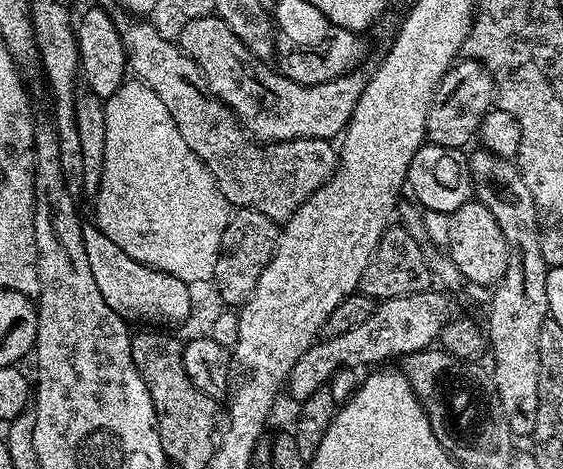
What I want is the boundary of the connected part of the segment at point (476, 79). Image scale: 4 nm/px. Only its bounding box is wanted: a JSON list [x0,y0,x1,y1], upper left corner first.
[426,61,494,150]

